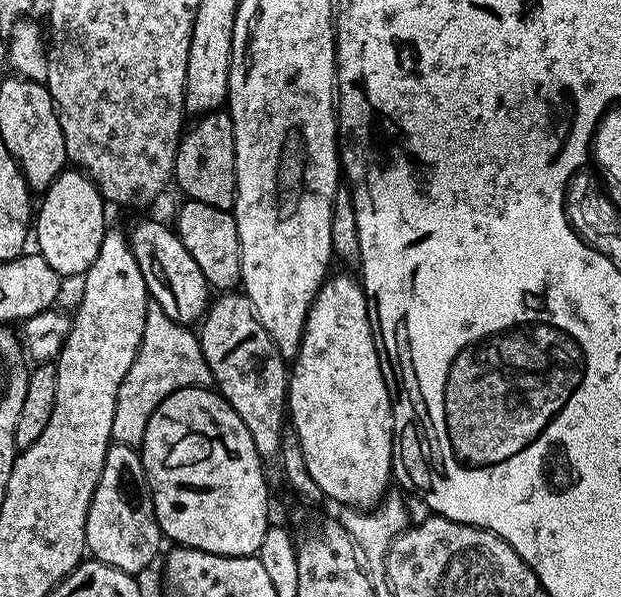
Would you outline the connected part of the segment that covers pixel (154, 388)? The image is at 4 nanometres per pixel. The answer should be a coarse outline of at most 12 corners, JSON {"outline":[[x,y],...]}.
{"outline":[[147,306],[113,440],[140,446],[163,398],[213,384],[200,339]]}

